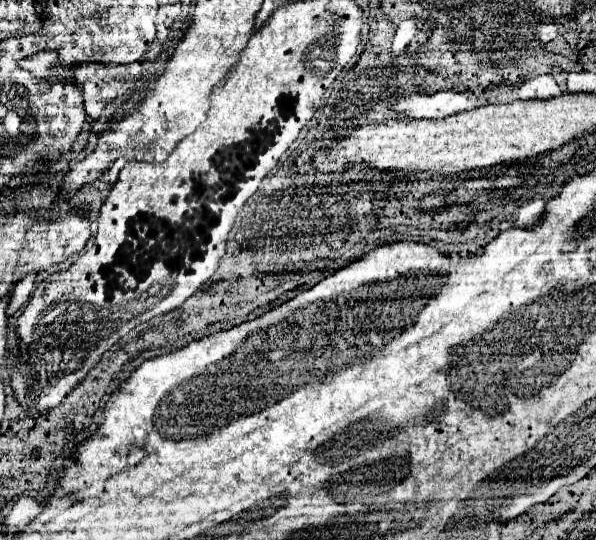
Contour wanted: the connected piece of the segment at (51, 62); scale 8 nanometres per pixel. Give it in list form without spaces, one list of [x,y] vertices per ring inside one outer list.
[[[42,49],[26,59],[20,59],[20,65],[38,79],[48,79],[50,75],[58,75],[60,67],[56,63],[58,63],[58,51],[52,49]]]

